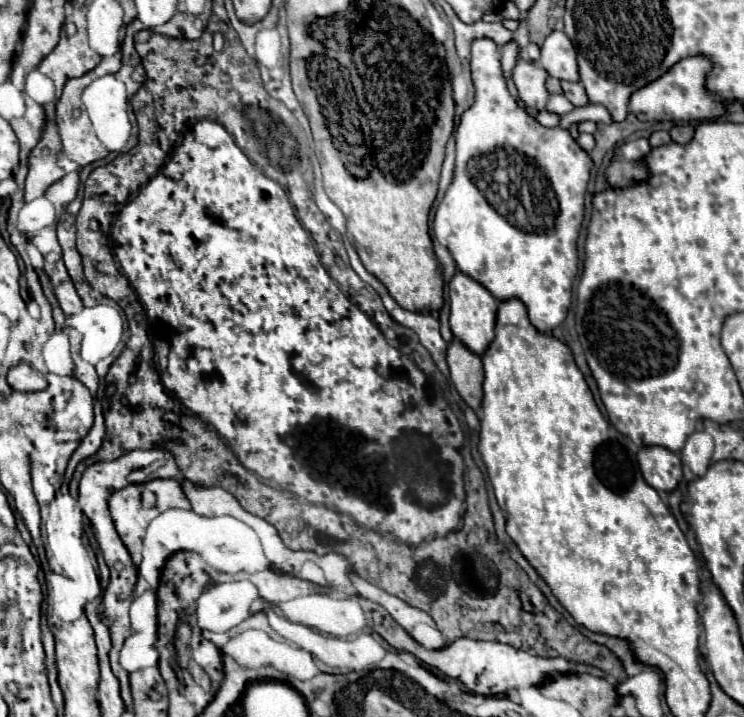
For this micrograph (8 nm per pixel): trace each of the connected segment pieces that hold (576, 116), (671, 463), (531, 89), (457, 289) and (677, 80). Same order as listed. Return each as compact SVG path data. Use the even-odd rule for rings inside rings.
M588 104L588 106L574 108L572 112L564 114L564 116L560 118L560 124L558 124L558 126L570 130L570 126L576 124L576 122L580 122L580 120L594 120L596 124L598 124L598 122L604 122L604 124L612 124L612 122L614 122L612 116L610 116L610 112L608 112L602 104Z
M654 446L638 452L638 464L644 480L658 492L672 492L682 480L682 462L678 454Z
M518 58L512 78L514 78L516 90L518 90L518 98L524 102L528 116L536 118L538 112L544 110L546 100L548 100L548 90L544 86L548 72L538 64Z
M462 272L454 274L448 288L450 288L450 330L454 338L460 340L468 350L482 356L482 352L486 352L486 348L490 346L490 340L494 340L498 300L482 284L478 284L476 280L472 280Z
M692 56L692 58L684 58L680 60L668 74L660 76L658 80L654 80L652 84L640 88L638 92L632 94L630 98L630 112L642 120L642 122L666 122L666 120L700 120L700 118L716 118L720 114L724 114L724 106L720 100L714 100L714 96L708 92L706 88L706 74L710 72L712 64L704 58L704 56Z

